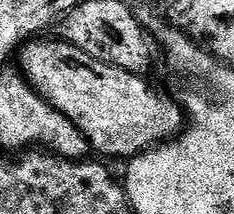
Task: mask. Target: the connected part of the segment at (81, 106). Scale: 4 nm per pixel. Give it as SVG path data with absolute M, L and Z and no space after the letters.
M34 38L20 49L20 71L51 107L79 129L98 157L118 156L125 162L174 139L182 131L182 105L160 96L146 77L99 62L99 58L83 54L83 50L63 39L45 39L49 38Z

